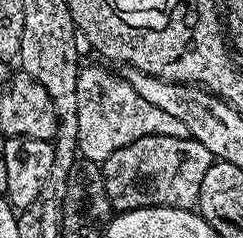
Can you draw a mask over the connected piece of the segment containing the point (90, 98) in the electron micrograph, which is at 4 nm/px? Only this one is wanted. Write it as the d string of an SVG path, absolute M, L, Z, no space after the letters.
M82 67L77 74L77 150L84 159L103 162L115 154L115 150L123 150L123 146L131 146L139 138L148 136L170 136L183 138L189 136L189 128L179 122L179 118L167 114L167 110L159 110L159 106L151 106L144 98L139 98L130 86L128 79L112 76L105 68Z

